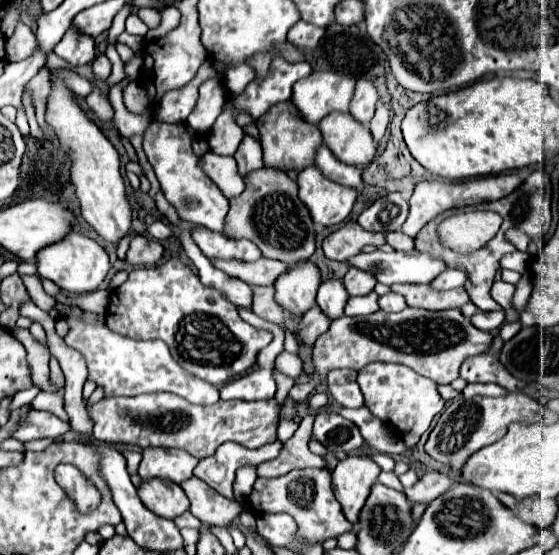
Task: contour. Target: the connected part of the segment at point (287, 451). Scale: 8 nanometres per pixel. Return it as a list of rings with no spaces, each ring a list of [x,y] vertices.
[[[306,415],[298,427],[298,431],[284,443],[284,451],[276,459],[264,461],[258,465],[260,477],[280,477],[292,469],[306,469],[306,467],[326,467],[326,459],[320,455],[314,455],[308,449],[308,439],[312,435],[312,421],[314,415]]]

